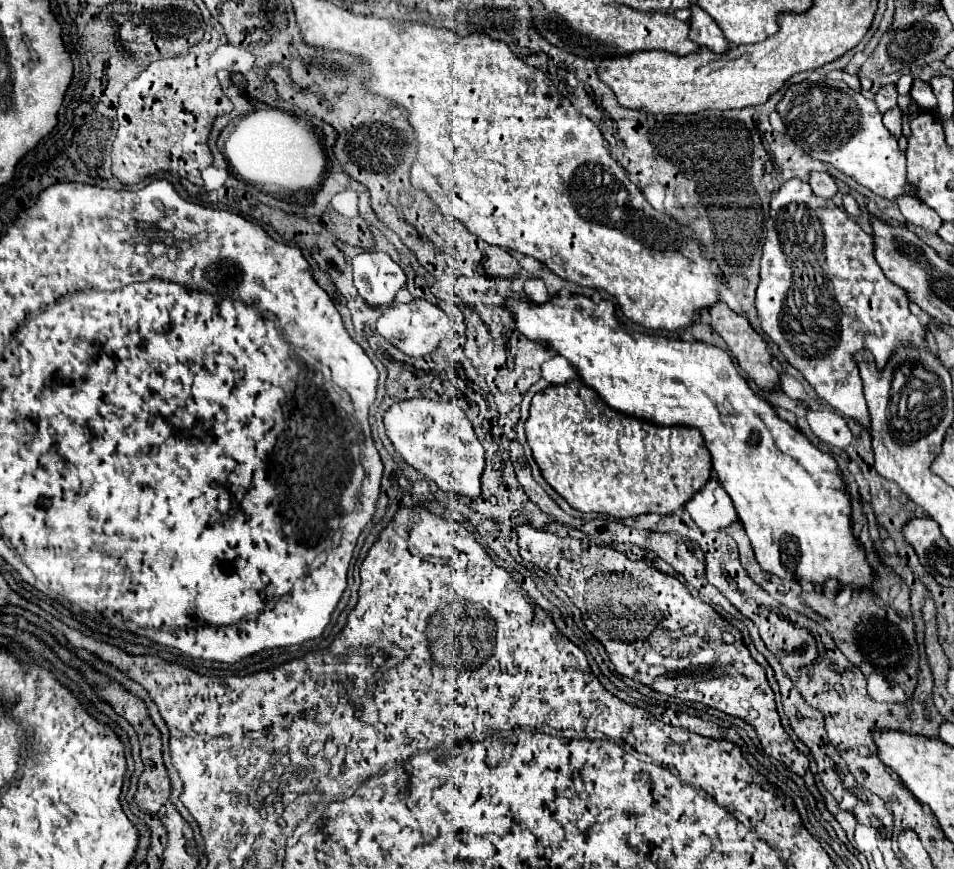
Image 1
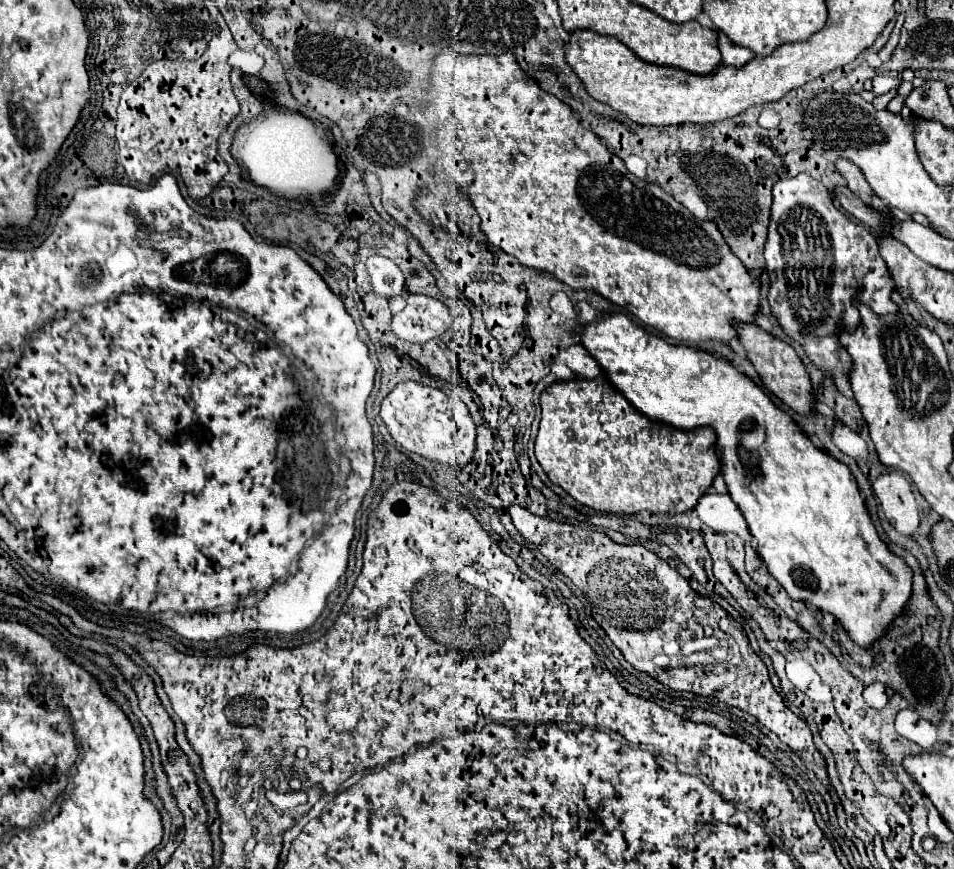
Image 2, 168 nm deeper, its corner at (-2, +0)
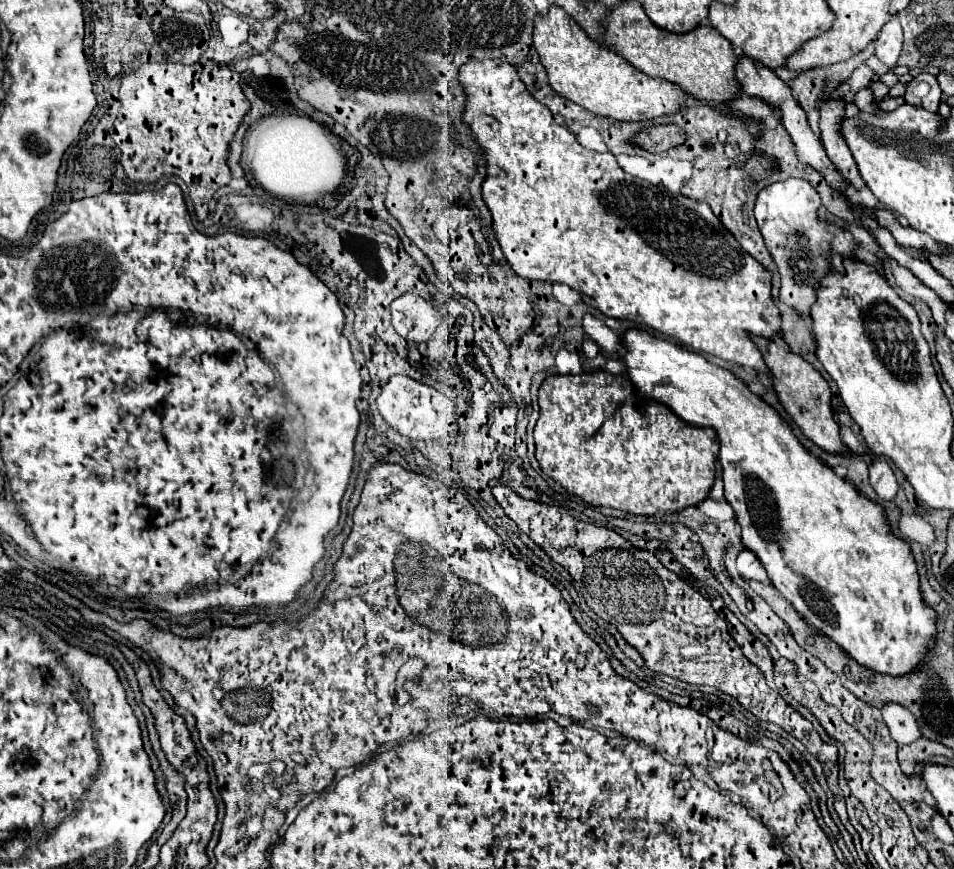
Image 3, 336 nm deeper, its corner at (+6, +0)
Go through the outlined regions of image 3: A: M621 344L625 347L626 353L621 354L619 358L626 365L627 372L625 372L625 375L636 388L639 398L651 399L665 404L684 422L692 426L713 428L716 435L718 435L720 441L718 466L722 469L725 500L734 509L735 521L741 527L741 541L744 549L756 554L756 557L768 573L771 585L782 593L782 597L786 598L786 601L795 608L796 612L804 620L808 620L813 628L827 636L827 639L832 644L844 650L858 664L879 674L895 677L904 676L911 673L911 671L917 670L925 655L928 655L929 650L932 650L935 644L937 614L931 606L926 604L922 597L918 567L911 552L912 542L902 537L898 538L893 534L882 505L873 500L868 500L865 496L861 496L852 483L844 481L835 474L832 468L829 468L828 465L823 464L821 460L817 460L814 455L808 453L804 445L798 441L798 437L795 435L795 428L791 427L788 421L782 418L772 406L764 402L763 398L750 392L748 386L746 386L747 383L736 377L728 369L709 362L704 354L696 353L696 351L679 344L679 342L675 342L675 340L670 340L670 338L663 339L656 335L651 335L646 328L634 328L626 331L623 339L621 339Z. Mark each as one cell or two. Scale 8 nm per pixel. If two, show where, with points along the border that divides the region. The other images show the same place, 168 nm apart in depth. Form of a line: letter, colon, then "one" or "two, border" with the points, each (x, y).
A: one

